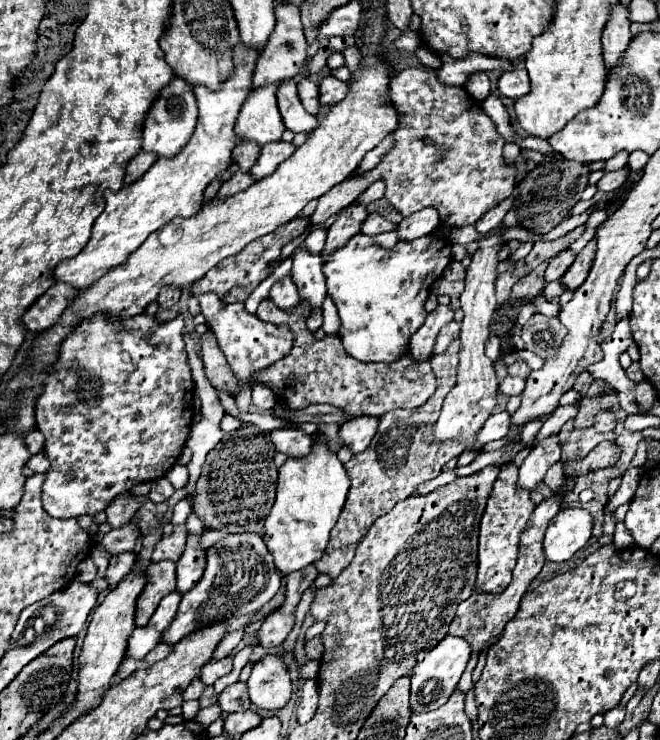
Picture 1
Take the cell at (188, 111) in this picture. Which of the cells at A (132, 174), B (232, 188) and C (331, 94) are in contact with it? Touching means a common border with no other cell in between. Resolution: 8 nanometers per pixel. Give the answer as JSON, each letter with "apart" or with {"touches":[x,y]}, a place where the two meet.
{"A":{"touches":[150,152]},"B":"apart","C":"apart"}

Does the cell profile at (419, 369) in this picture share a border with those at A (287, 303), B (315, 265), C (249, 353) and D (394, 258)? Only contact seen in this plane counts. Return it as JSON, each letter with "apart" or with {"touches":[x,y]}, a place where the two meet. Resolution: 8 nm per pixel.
{"A":{"touches":[282,308]},"B":{"touches":[306,305]},"C":{"touches":[280,358]},"D":{"touches":[365,361]}}

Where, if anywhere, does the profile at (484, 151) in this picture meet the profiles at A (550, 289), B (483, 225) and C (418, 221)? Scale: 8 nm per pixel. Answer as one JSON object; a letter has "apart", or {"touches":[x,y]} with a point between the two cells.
{"A":"apart","B":{"touches":[493,207]},"C":{"touches":[424,208]}}

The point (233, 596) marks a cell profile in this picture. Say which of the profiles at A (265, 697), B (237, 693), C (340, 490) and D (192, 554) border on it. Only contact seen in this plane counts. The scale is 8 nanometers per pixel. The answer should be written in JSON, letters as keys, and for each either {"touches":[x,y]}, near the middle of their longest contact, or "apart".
{"A":"apart","B":"apart","C":{"touches":[271,556]},"D":{"touches":[201,575]}}

